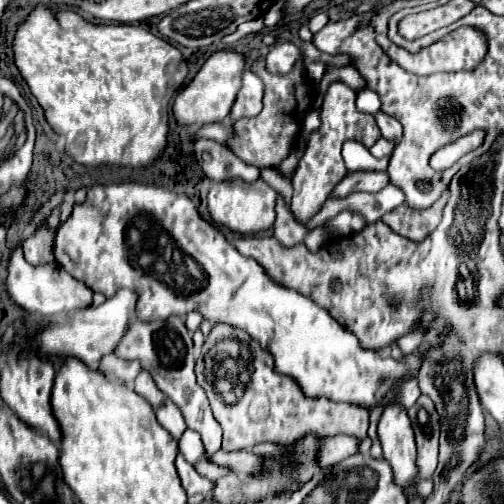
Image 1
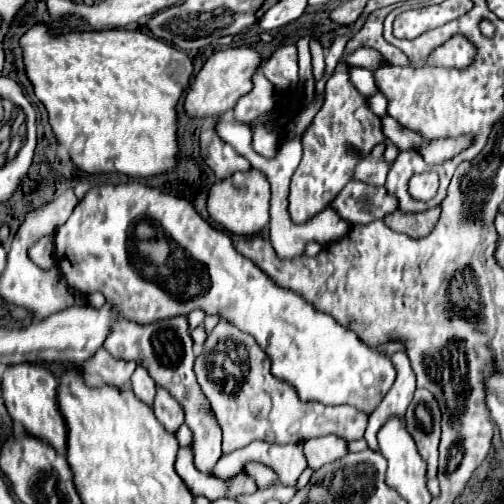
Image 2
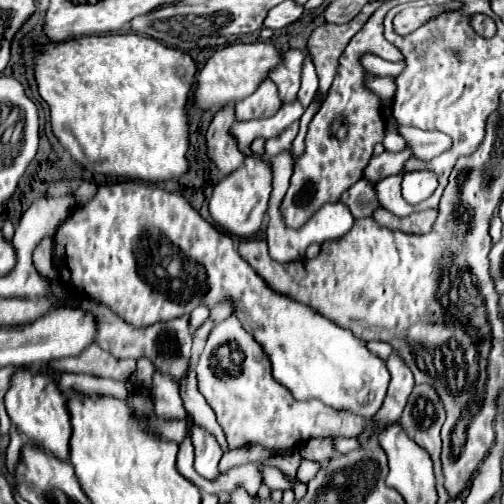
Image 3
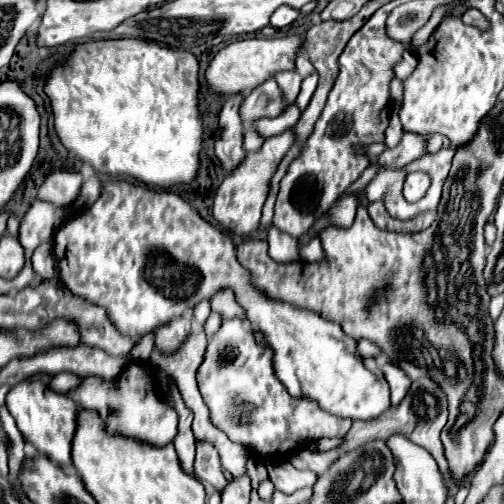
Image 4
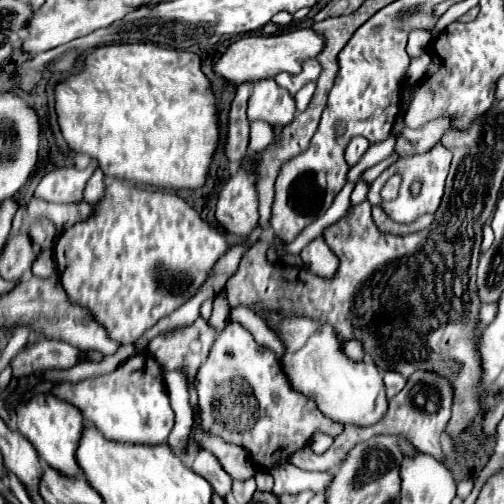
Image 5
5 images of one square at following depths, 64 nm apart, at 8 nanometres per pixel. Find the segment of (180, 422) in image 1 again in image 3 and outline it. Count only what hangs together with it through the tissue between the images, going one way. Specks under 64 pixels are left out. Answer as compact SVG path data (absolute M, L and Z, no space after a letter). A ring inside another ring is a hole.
M156 372L152 378L152 398L154 398L154 410L162 418L186 418L186 410L182 404L182 398L178 394L178 384L170 374Z

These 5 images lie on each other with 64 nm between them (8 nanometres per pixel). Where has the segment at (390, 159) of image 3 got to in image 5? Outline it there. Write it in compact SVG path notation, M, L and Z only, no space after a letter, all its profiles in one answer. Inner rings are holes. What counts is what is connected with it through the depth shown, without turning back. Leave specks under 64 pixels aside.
M450 116L434 118L428 124L416 128L416 130L408 128L402 136L398 136L396 152L400 156L410 156L410 154L426 152L426 150L430 150L450 130L452 130L452 118Z

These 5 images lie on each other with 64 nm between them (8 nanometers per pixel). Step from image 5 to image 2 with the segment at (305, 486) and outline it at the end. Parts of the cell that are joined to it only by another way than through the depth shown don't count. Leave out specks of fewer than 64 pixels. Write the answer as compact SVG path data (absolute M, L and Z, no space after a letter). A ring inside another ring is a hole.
M258 462L246 464L246 472L256 480L258 488L270 488L270 486L276 486L276 482L278 482L276 472L264 464L258 464Z

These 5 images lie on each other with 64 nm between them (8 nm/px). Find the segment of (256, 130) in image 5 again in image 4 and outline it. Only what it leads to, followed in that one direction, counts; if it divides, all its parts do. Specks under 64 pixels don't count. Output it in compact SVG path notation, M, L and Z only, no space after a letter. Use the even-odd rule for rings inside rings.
M250 126L246 130L246 136L244 136L244 148L246 150L260 150L262 148L262 142L264 142L264 138L258 136L258 132L256 132L254 126Z

